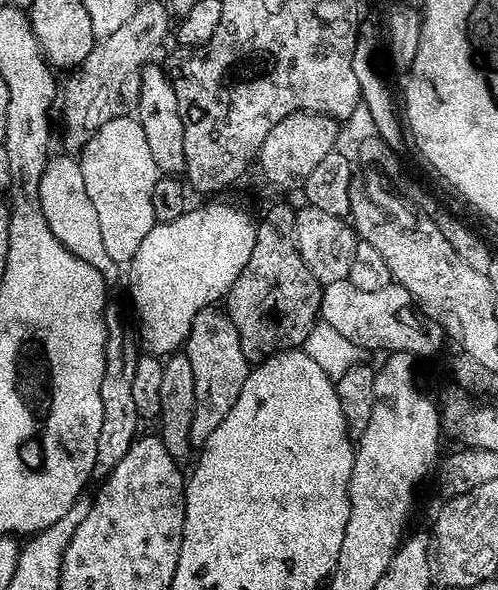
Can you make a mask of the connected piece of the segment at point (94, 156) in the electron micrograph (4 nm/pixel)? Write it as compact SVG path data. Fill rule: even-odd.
M130 115L115 116L101 126L80 152L79 165L86 194L100 223L105 252L114 265L128 265L157 223L152 200L159 171L138 119Z

